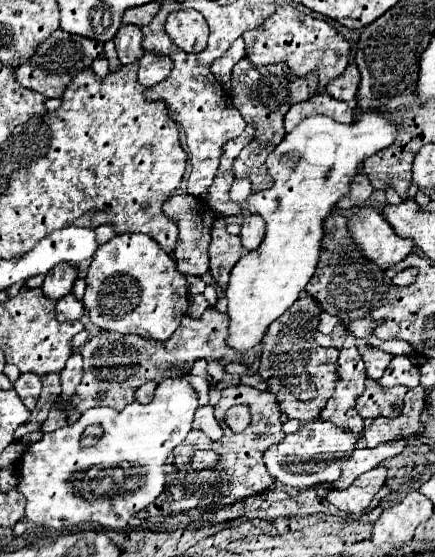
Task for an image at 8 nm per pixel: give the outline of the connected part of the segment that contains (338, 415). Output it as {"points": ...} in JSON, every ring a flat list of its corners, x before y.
{"points":[[348,332,344,348,340,350,338,366,336,366,340,380,336,382,336,390,334,390,332,398,328,400,326,408,322,410,320,418,330,420,340,428,344,426,344,430,352,430,356,434,362,434,364,420,356,412,354,404,356,404,356,398,364,392,366,368,364,368,364,362,356,350,354,340,356,340,356,336]]}

